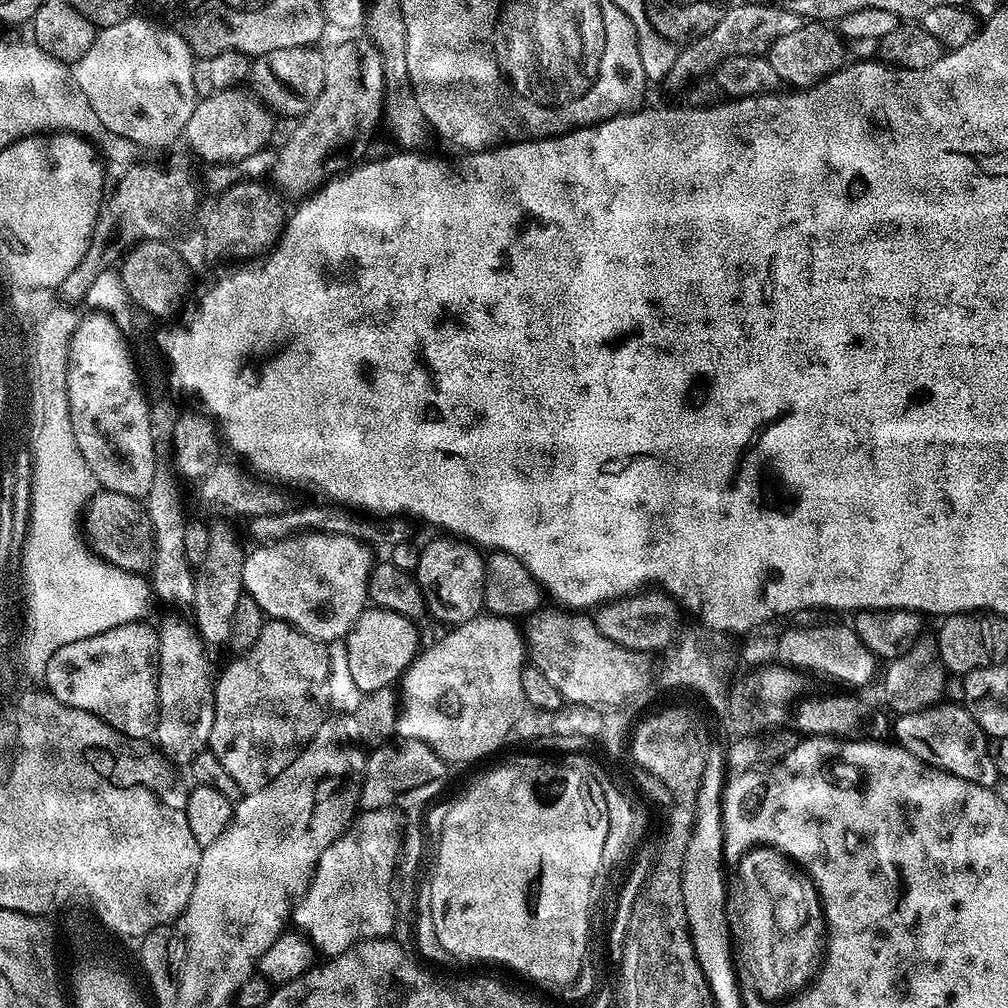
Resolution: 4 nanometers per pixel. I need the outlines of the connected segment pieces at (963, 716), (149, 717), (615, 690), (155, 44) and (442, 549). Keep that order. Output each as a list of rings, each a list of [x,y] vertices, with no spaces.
[[[941,702],[921,712],[897,715],[894,720],[894,736],[901,748],[922,762],[938,770],[946,770],[958,778],[966,778],[966,782],[974,782],[983,788],[996,788],[1001,779],[989,748],[989,737],[984,735],[978,722],[974,722],[963,704]]]
[[[148,622],[123,624],[114,626],[102,634],[70,642],[70,646],[62,646],[62,650],[58,650],[54,658],[50,658],[42,680],[43,683],[48,683],[45,684],[47,691],[66,706],[86,710],[130,738],[148,740],[156,735],[156,718],[160,715],[156,685],[159,655],[160,637],[155,627],[152,629]]]
[[[552,614],[538,621],[530,640],[530,660],[569,705],[594,702],[594,708],[612,709],[637,689],[648,685],[648,656],[618,646],[596,629],[595,619],[584,614]]]
[[[132,14],[129,15],[128,19],[118,22],[114,26],[101,28],[97,31],[90,50],[86,50],[86,54],[82,54],[82,58],[76,61],[72,68],[72,77],[75,78],[76,84],[82,90],[82,94],[86,94],[86,98],[90,98],[90,106],[94,106],[94,114],[98,114],[98,118],[102,118],[102,126],[106,126],[106,130],[114,130],[114,134],[122,134],[122,138],[130,138],[130,142],[139,144],[141,149],[144,150],[148,150],[148,148],[164,148],[167,144],[174,143],[176,139],[181,139],[184,136],[185,126],[190,122],[190,114],[194,114],[198,99],[194,84],[196,60],[191,46],[180,37],[175,28],[165,26],[163,23],[160,24],[155,24],[154,21],[147,20],[144,16]]]
[[[444,538],[448,540],[432,540],[425,547],[421,547],[418,566],[414,571],[416,585],[424,595],[426,612],[433,621],[440,621],[447,626],[459,626],[467,620],[474,620],[481,615],[484,608],[484,562],[485,557],[481,549],[471,546],[458,538]]]

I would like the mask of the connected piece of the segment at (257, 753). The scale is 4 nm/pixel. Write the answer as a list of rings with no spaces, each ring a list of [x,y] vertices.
[[[268,620],[258,634],[258,642],[252,649],[236,658],[224,668],[224,674],[214,682],[214,726],[210,726],[207,751],[222,762],[230,778],[242,786],[247,794],[262,790],[308,745],[310,738],[318,734],[318,726],[329,719],[328,699],[332,696],[332,660],[328,657],[327,643],[302,634],[294,626],[281,620]]]

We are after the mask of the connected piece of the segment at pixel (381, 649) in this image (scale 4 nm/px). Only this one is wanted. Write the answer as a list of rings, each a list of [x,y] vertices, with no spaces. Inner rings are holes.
[[[375,606],[365,607],[363,614],[343,641],[344,660],[348,663],[348,676],[360,694],[392,688],[403,677],[418,655],[420,634],[409,617],[394,614],[394,610],[382,610]]]

